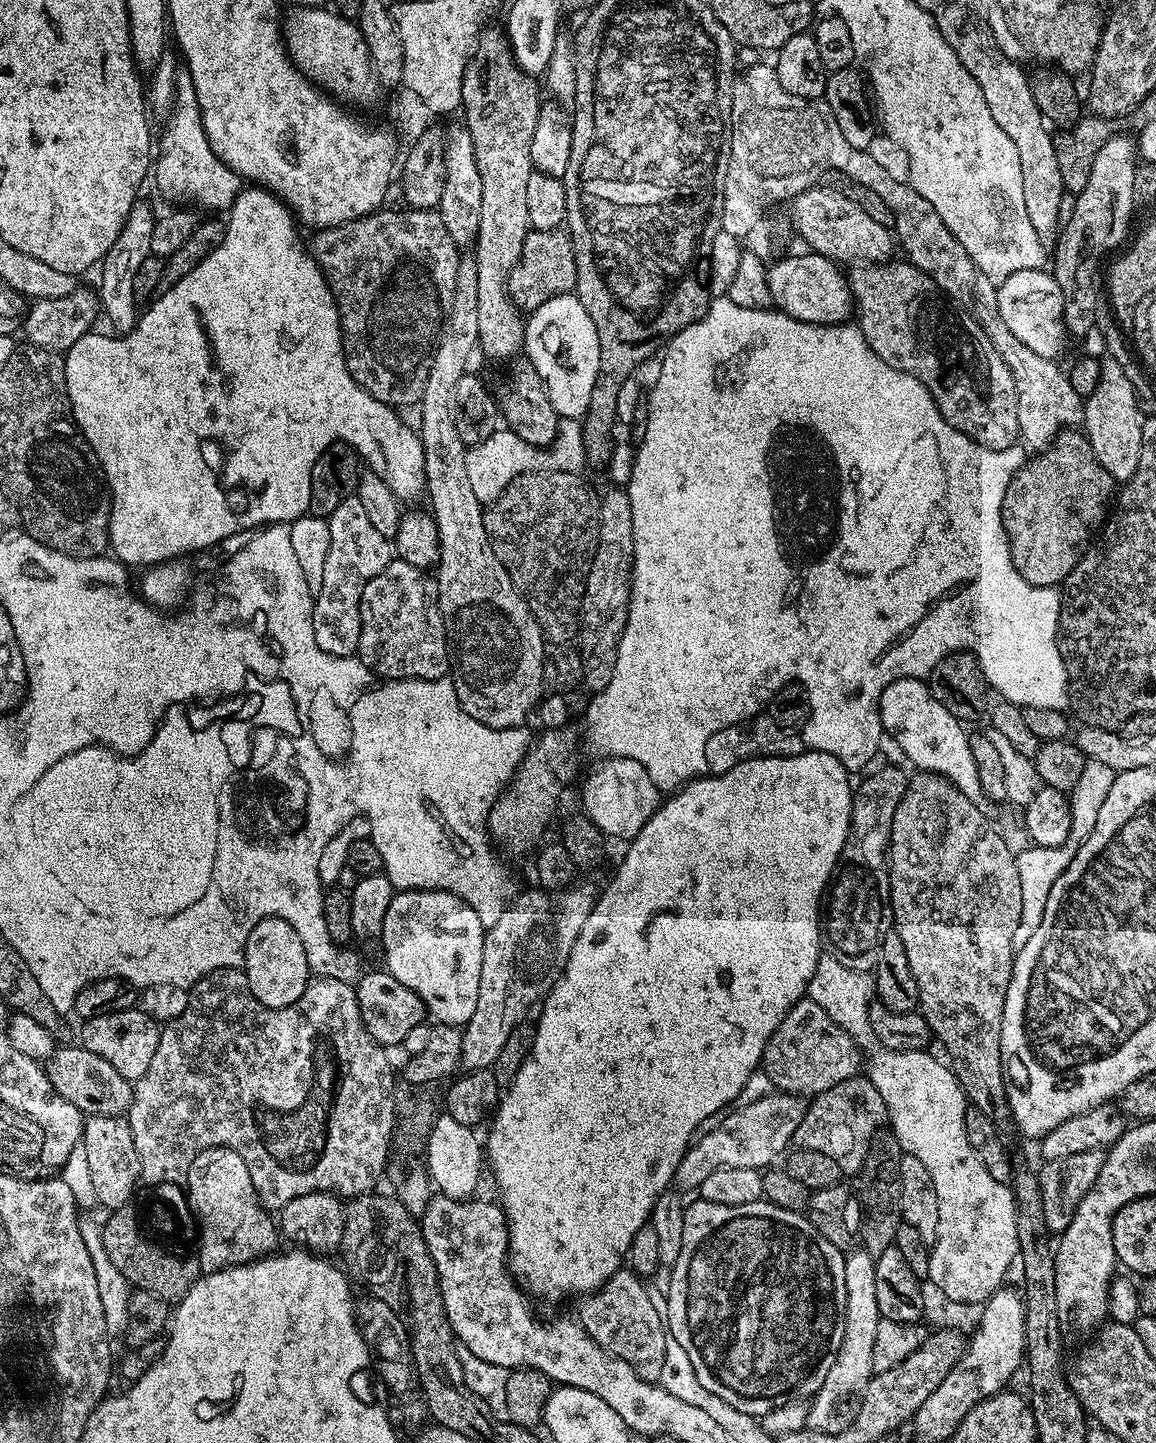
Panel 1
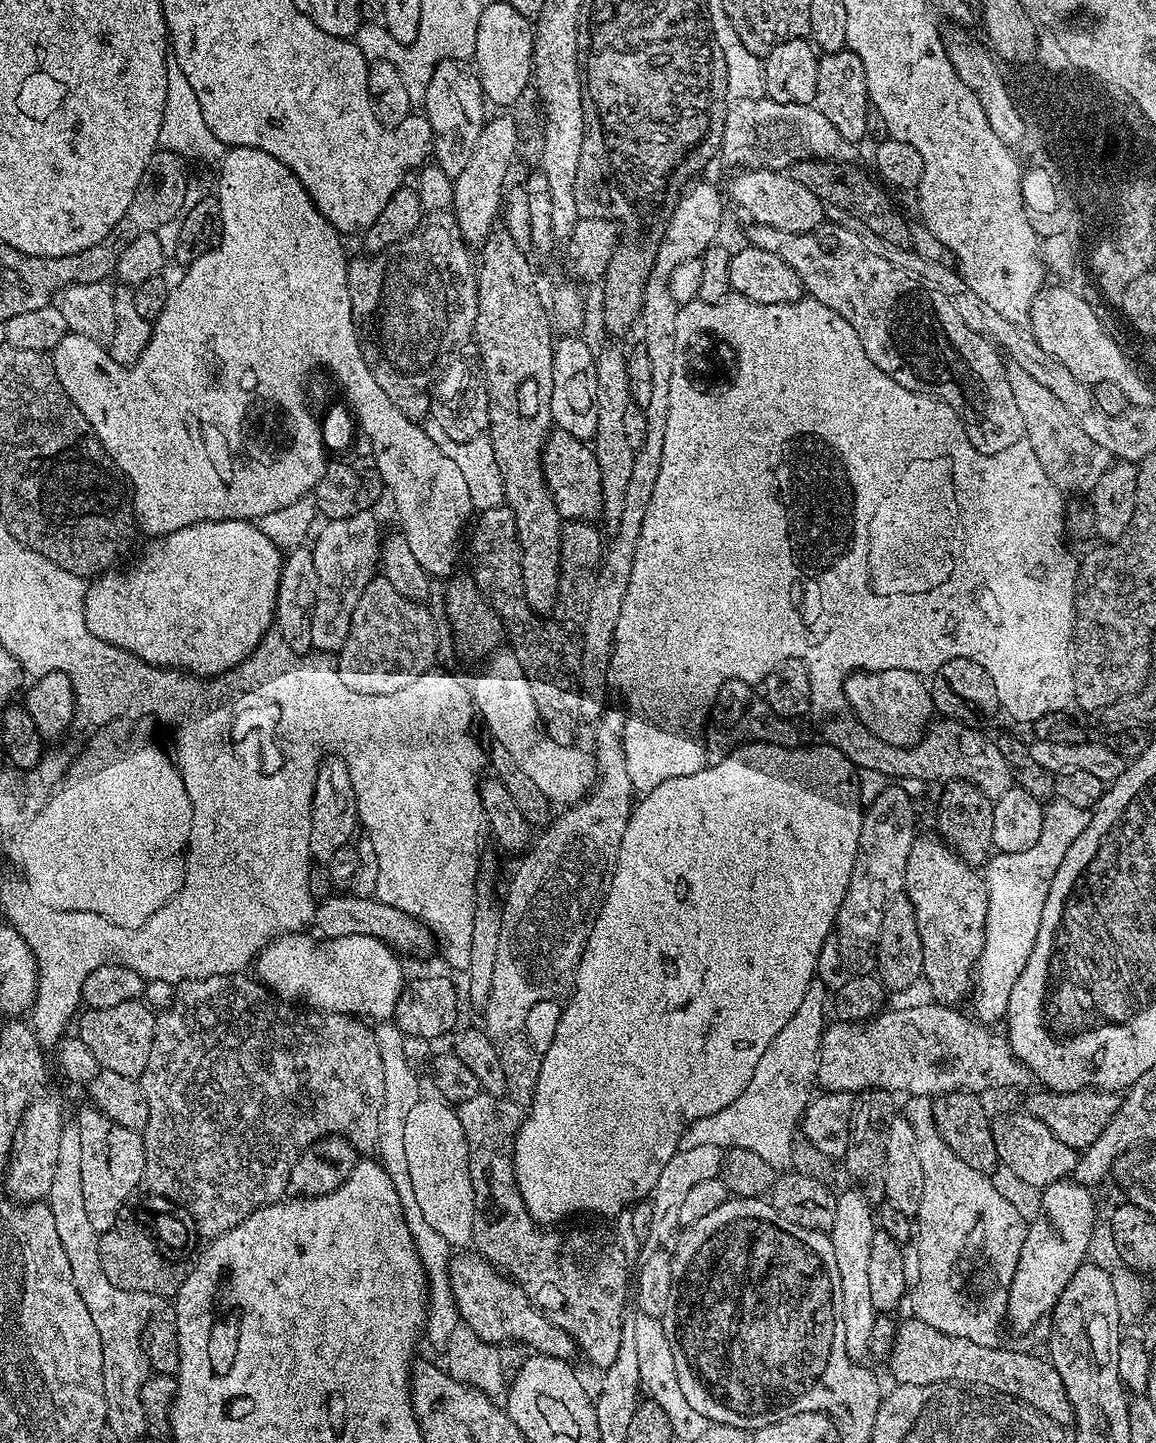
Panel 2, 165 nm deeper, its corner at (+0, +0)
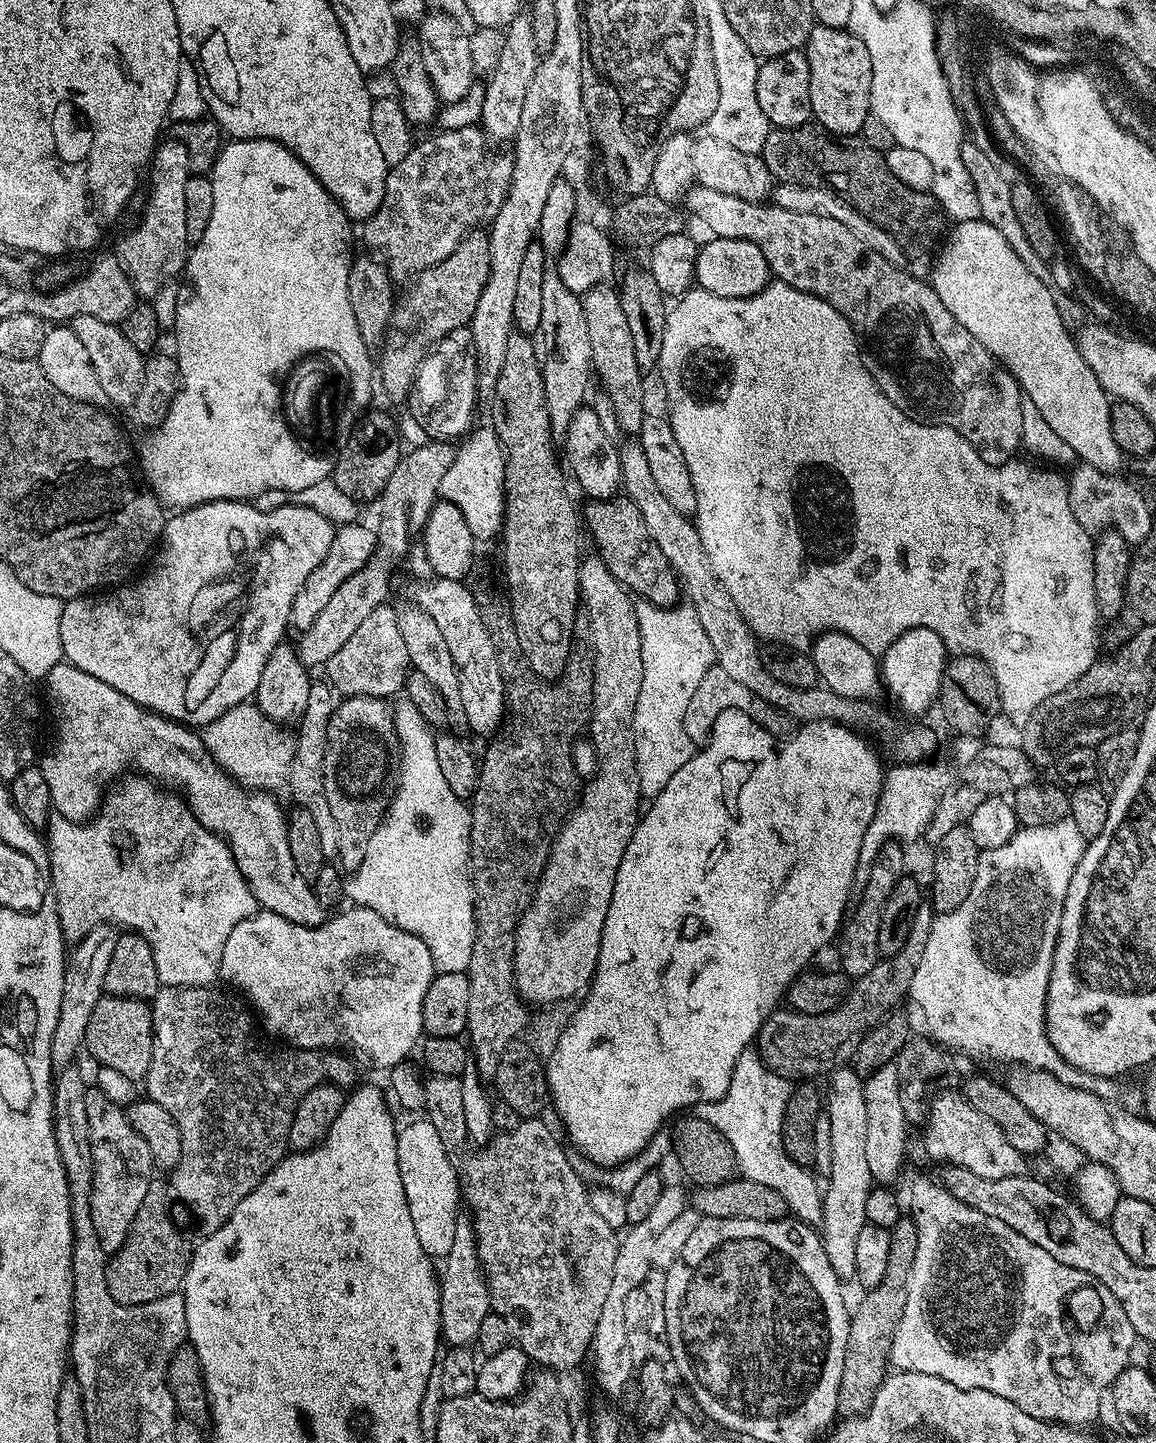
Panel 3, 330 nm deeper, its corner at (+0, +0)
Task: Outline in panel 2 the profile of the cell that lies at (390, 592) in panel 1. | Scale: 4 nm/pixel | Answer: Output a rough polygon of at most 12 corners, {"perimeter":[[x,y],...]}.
{"perimeter":[[372,577],[334,660],[350,690],[390,694],[435,665],[423,603]]}

